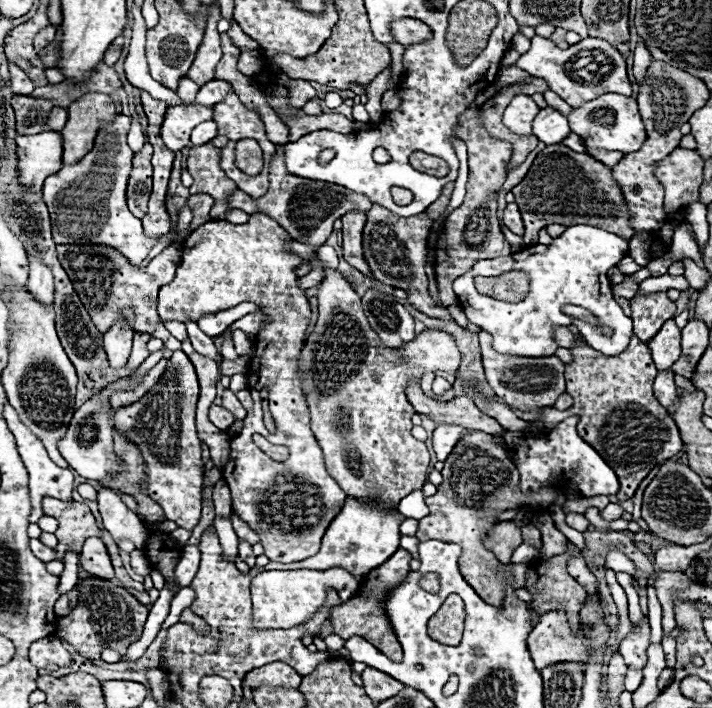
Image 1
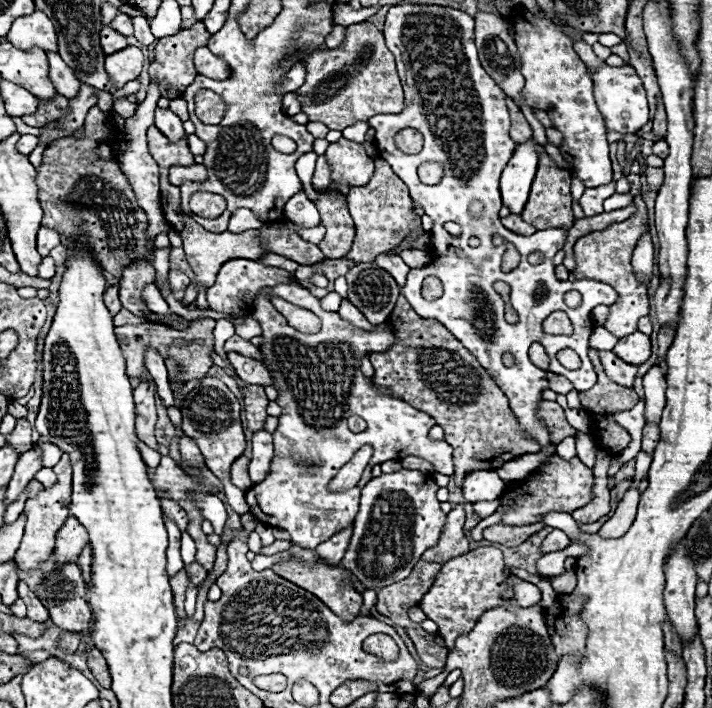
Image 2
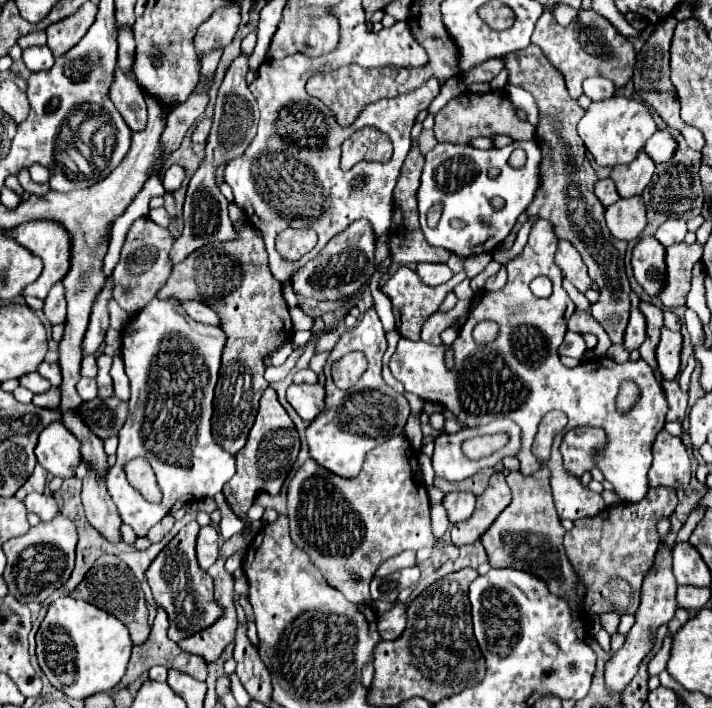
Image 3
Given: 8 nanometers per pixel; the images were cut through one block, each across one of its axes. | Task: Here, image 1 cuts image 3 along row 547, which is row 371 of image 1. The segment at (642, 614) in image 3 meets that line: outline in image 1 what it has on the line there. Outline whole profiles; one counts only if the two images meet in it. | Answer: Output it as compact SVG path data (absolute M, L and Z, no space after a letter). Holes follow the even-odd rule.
M668 370L658 372L658 376L656 376L656 380L654 380L654 394L656 394L658 402L660 402L664 408L676 404L676 400L678 400L678 390L676 390L674 374L672 374L672 372L668 372Z

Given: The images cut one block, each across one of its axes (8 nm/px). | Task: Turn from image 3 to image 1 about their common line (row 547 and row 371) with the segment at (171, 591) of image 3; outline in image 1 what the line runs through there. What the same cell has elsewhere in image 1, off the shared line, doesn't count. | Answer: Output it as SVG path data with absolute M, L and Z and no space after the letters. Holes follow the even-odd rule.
M176 350L168 360L160 382L136 404L114 412L116 430L122 432L132 444L138 444L138 450L144 456L148 496L160 504L166 520L172 520L190 532L200 522L202 510L202 442L196 434L196 402L198 378L194 366L182 350Z

